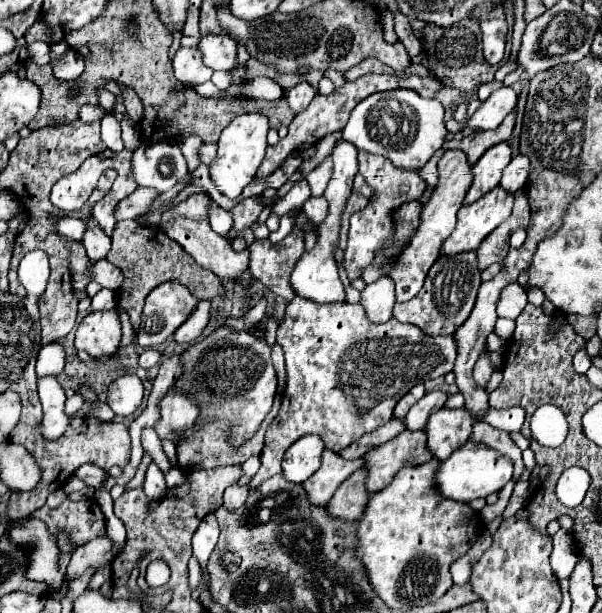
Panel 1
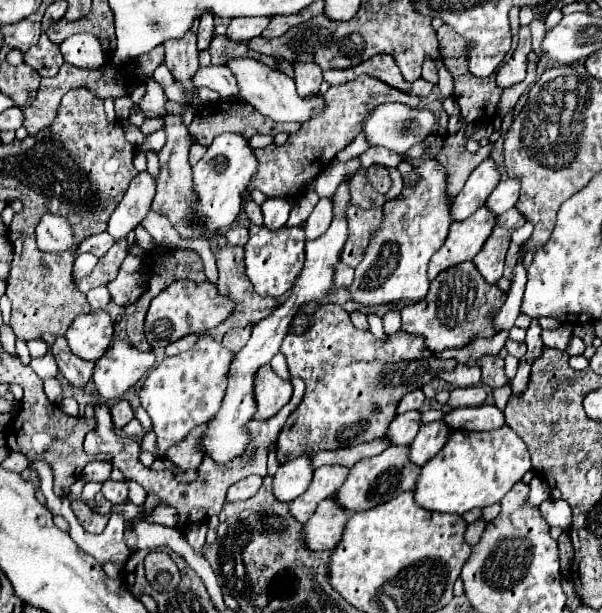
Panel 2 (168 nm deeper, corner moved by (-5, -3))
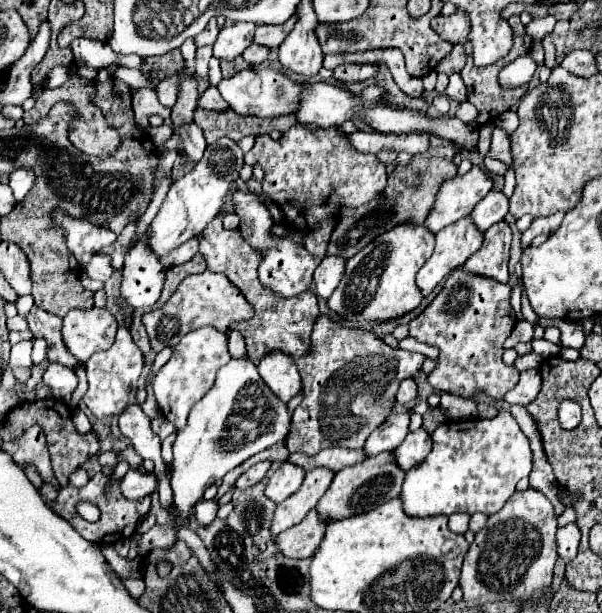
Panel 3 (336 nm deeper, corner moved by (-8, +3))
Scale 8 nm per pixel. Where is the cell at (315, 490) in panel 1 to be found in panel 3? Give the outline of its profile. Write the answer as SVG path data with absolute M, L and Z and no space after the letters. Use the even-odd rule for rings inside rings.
M329 468L309 470L305 474L301 488L293 496L289 496L287 500L277 504L277 510L275 510L273 522L271 522L273 538L279 536L283 530L299 524L307 516L307 512L317 506L319 498L327 492L331 480L333 480L333 474Z

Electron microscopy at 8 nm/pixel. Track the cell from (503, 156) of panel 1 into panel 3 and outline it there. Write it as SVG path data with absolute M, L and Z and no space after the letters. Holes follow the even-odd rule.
M473 166L463 176L447 180L437 192L435 206L425 220L425 228L429 228L431 234L437 234L445 226L469 216L475 204L483 200L491 188L491 178L477 166Z

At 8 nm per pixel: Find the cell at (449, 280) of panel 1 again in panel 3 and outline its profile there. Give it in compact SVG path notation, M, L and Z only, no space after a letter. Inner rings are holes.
M461 268L447 276L443 290L435 300L409 324L409 334L419 342L439 348L437 366L427 376L435 392L449 392L463 398L487 394L489 398L503 398L517 382L515 366L503 364L503 342L515 328L511 308L511 286L483 276L473 276Z

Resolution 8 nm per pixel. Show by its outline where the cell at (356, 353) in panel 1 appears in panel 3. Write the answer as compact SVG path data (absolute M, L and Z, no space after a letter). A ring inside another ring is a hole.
M319 316L317 324L313 328L313 342L311 344L313 346L307 356L295 358L295 364L299 368L299 374L303 380L303 388L301 388L303 400L299 402L299 406L293 412L291 430L285 438L287 450L315 456L317 452L321 452L323 448L329 448L329 446L363 448L369 434L377 426L381 426L383 420L391 414L399 382L415 376L421 370L425 356L415 354L415 352L407 352L401 348L393 350L371 332L339 328L339 324L331 322L327 316Z

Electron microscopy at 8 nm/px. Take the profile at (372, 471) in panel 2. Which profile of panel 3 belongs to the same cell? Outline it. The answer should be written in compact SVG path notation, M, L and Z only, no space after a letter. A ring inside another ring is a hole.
M381 452L373 458L365 458L365 462L347 466L345 470L337 472L329 490L323 494L323 498L317 504L319 518L323 522L335 522L339 518L357 516L363 512L373 510L373 506L381 506L383 502L397 498L401 492L405 472L395 464L391 452Z

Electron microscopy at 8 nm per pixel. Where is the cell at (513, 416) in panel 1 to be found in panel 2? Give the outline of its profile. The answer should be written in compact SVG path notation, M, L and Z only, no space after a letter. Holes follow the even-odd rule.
M490 404L448 410L444 422L450 424L454 430L494 430L506 424L502 410Z

